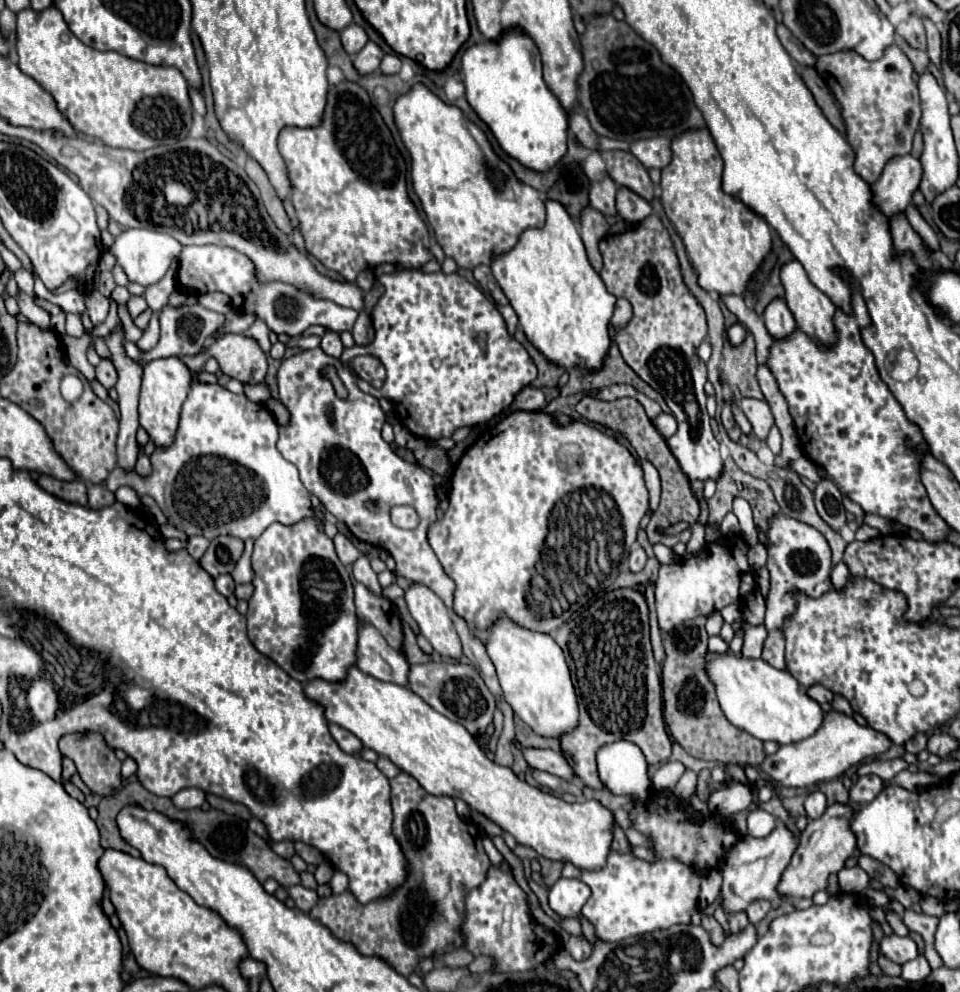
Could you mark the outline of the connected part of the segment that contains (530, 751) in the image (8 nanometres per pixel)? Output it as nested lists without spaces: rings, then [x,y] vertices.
[[[521,748],[525,760],[529,762],[531,768],[537,768],[537,770],[543,770],[543,772],[549,772],[553,776],[559,776],[563,780],[573,780],[575,778],[575,772],[573,768],[569,766],[569,762],[565,760],[565,756],[561,752],[553,752],[553,750],[535,750],[535,748]]]

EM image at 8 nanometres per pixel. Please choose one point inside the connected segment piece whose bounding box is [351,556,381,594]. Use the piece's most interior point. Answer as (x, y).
(362, 572)

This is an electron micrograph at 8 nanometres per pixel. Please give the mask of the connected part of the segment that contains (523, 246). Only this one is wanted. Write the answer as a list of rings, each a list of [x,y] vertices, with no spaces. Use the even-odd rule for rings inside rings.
[[[545,200],[547,222],[543,228],[529,228],[519,236],[517,246],[491,262],[491,270],[505,296],[509,298],[515,314],[519,316],[519,326],[523,328],[527,340],[545,356],[547,362],[559,368],[583,368],[587,374],[603,370],[605,358],[609,356],[609,334],[607,324],[615,308],[615,296],[607,292],[599,272],[589,264],[577,224],[571,220],[567,210],[553,200]]]

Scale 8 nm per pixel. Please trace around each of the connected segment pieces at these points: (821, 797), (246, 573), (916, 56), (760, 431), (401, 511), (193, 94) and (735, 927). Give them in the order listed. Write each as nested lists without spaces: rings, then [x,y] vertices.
[[[815,790],[815,792],[811,792],[807,796],[807,800],[805,800],[805,812],[807,812],[807,816],[811,820],[819,818],[825,812],[825,808],[827,808],[827,800],[825,800],[825,794],[823,792]]]
[[[247,540],[245,542],[245,552],[241,556],[241,560],[237,562],[235,570],[233,570],[233,580],[235,584],[249,584],[253,578],[253,570],[251,570],[251,552],[253,552],[253,544],[255,540]]]
[[[895,38],[895,44],[897,44],[897,48],[901,48],[901,52],[905,52],[905,56],[909,56],[909,60],[911,60],[911,64],[913,64],[913,70],[921,76],[921,72],[927,72],[929,70],[929,56],[927,56],[927,52],[923,52],[923,50],[915,50],[915,48],[909,48],[907,44],[905,44],[905,40],[903,38]]]
[[[741,398],[739,400],[741,412],[747,416],[747,420],[753,426],[753,434],[761,440],[767,440],[769,430],[773,428],[775,420],[771,414],[771,408],[763,400],[753,400],[753,398]]]
[[[395,506],[391,510],[391,520],[399,528],[407,528],[407,524],[419,524],[419,518],[417,518],[415,510],[409,508],[409,506]]]
[[[189,87],[189,94],[192,108],[204,116],[206,114],[206,105],[202,94],[192,87]]]
[[[745,912],[729,916],[729,928],[731,928],[731,932],[741,932],[741,928],[747,928],[747,924],[749,924],[749,920],[747,920]]]

